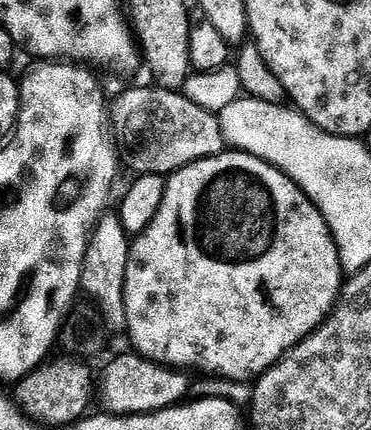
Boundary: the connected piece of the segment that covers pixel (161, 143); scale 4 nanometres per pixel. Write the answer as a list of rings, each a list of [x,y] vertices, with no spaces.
[[[159,88],[153,91],[153,94],[145,93],[142,98],[143,105],[153,106],[156,109],[156,119],[153,120],[152,131],[144,142],[144,151],[132,162],[137,175],[171,176],[198,160],[225,153],[224,133],[217,115],[198,108],[198,104],[191,102],[182,92]]]

